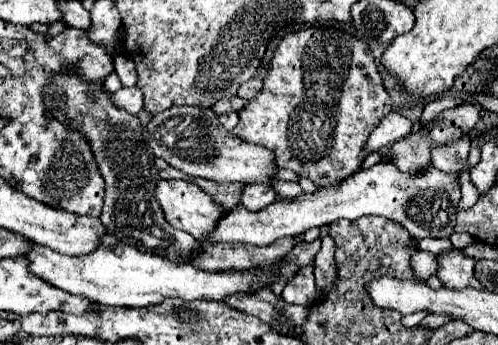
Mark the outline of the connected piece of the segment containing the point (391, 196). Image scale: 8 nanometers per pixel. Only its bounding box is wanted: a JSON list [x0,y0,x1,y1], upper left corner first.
[207,162,461,246]

